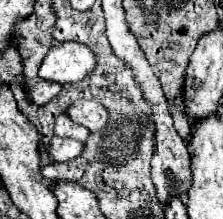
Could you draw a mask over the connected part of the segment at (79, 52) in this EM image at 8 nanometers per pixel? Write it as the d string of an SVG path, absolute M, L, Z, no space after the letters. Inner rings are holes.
M62 42L50 48L38 76L58 84L78 82L86 78L96 66L96 54L80 42Z

